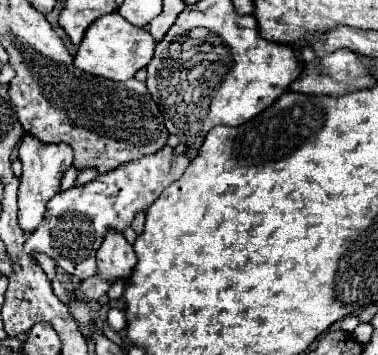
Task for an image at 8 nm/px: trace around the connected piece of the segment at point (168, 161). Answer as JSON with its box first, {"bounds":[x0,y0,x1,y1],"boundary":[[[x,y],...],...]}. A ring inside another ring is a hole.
{"bounds":[24,147,188,279],"boundary":[[[162,147],[152,155],[124,163],[86,185],[60,191],[50,199],[40,227],[28,235],[24,251],[32,261],[36,261],[38,253],[52,257],[62,271],[78,279],[96,275],[96,249],[100,247],[104,233],[108,229],[124,231],[124,227],[132,223],[136,211],[146,211],[170,183],[182,177],[182,171],[188,167],[188,159],[184,159],[184,155],[172,157],[172,151],[172,147]]]}

